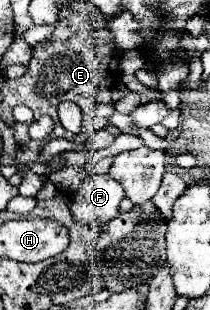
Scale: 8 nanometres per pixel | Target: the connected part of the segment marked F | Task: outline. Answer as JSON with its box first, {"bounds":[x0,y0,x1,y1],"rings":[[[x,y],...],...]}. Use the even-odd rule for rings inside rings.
{"bounds":[72,174,124,226],"rings":[[[92,174],[76,190],[72,214],[78,222],[103,226],[120,214],[122,198],[124,188],[110,174]]]}

